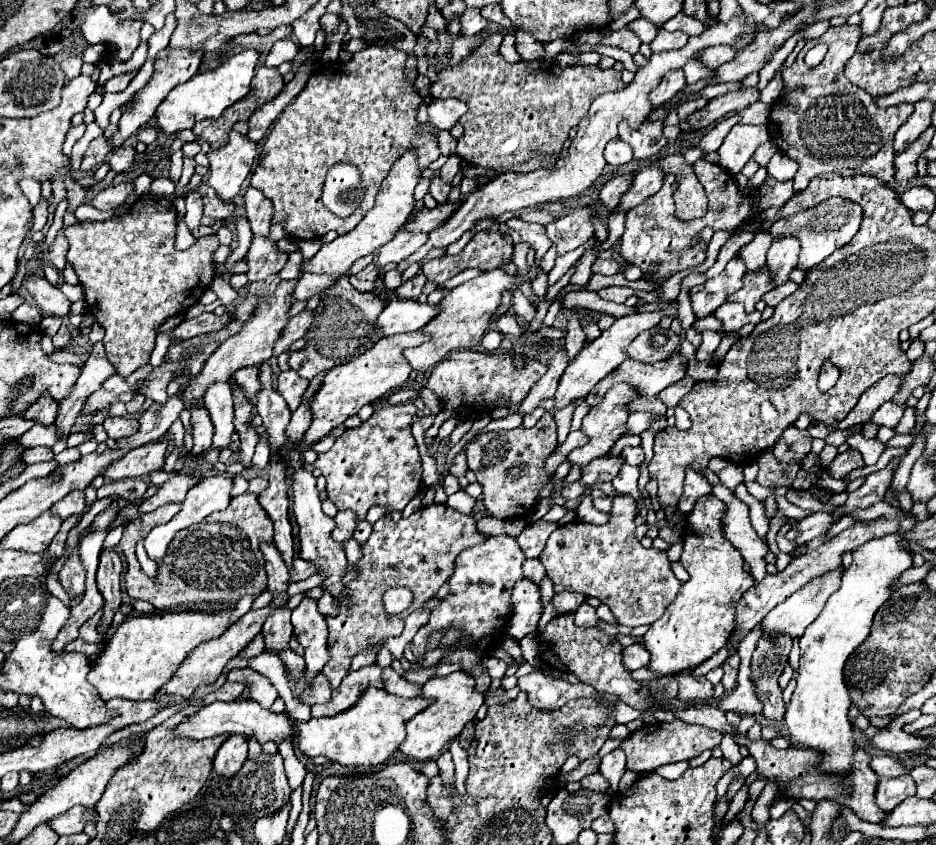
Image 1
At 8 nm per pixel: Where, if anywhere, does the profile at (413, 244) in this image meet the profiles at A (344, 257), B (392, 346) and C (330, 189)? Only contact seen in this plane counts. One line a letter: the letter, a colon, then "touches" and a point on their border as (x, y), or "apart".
A: touches (389, 240)
B: apart
C: apart

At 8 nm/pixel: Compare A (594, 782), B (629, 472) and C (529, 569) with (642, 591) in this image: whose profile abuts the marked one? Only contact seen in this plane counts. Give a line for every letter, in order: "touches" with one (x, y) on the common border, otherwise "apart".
A: apart
B: touches (633, 499)
C: touches (543, 566)

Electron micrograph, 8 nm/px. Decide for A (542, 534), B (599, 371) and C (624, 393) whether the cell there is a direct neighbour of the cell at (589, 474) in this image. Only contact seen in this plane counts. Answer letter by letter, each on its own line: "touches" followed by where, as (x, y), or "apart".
A: apart
B: apart
C: touches (593, 460)

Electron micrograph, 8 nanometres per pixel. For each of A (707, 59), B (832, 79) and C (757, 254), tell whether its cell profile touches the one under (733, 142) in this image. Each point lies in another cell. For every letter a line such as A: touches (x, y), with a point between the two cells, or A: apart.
A: apart
B: touches (769, 130)
C: apart

